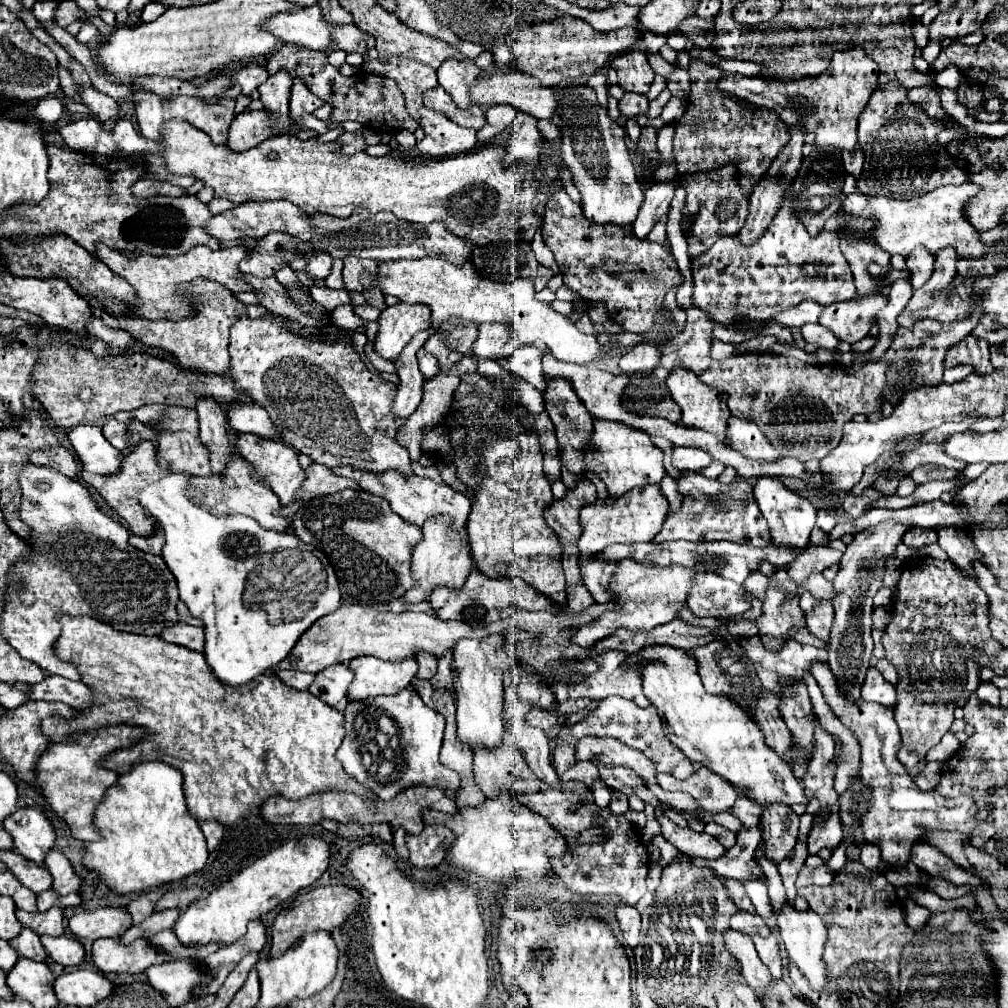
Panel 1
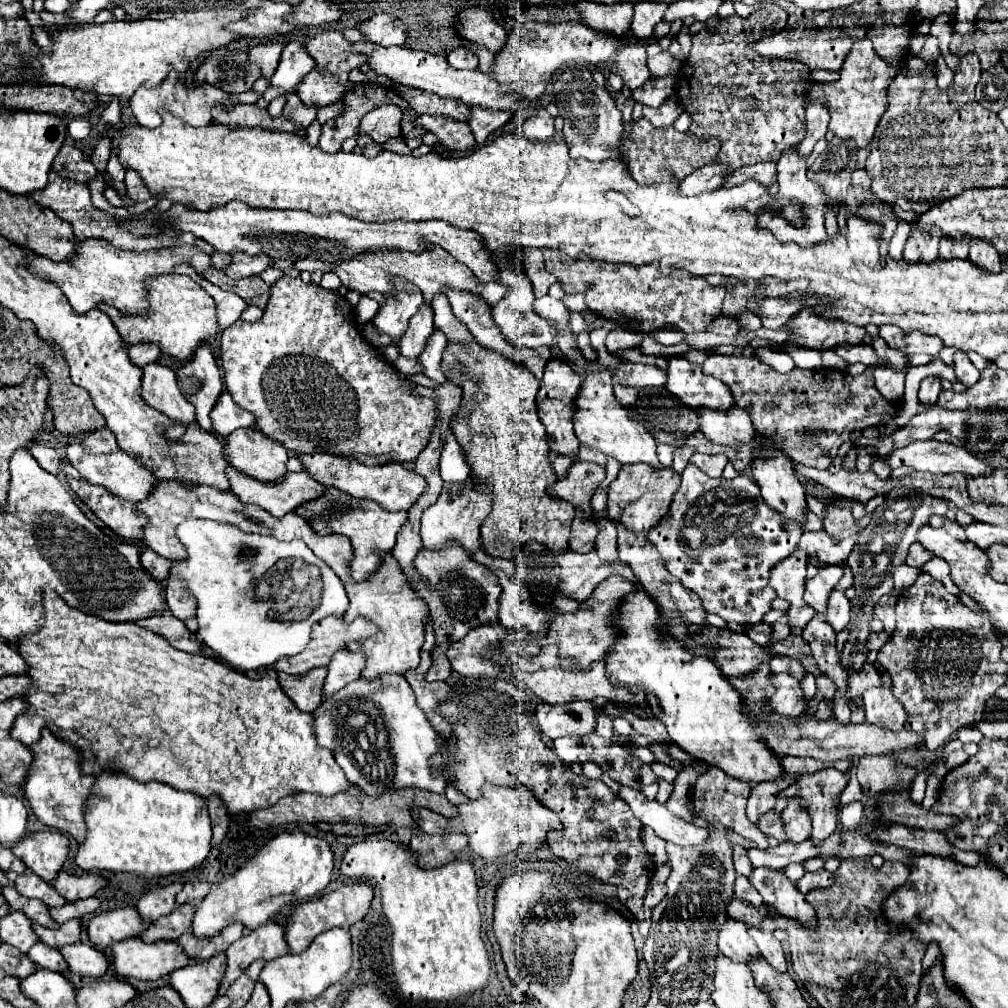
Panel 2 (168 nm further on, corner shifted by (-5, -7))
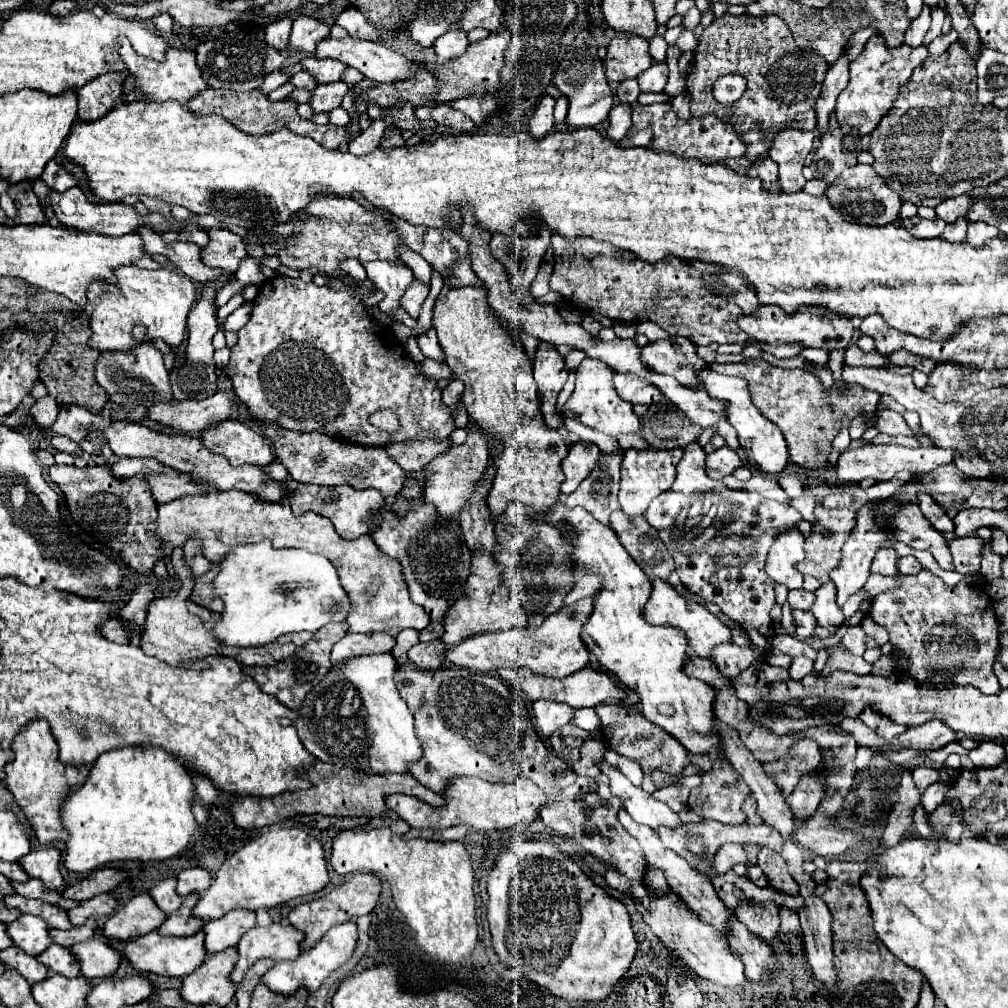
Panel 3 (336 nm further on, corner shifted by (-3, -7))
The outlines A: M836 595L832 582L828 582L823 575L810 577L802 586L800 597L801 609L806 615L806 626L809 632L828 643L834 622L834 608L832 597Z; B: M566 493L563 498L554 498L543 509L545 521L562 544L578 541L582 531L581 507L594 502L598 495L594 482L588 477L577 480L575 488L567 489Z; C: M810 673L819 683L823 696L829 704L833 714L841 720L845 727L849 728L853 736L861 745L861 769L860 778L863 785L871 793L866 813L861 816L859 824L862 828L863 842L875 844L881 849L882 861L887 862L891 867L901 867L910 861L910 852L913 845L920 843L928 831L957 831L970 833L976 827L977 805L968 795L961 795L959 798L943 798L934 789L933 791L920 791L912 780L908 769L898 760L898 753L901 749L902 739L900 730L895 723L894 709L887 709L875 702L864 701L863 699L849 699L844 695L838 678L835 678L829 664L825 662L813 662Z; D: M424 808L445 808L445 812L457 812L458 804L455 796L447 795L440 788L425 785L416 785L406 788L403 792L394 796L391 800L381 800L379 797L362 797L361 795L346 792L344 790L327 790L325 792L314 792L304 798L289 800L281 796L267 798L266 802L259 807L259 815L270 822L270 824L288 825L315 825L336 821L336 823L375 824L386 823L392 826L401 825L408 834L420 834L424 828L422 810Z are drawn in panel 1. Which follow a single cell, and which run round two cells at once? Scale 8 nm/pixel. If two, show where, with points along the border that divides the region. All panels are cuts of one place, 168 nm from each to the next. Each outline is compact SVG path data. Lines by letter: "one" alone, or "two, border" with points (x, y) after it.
A: two, border (802, 590), (808, 590), (815, 597), (826, 598), (831, 601)
B: one
C: one
D: one

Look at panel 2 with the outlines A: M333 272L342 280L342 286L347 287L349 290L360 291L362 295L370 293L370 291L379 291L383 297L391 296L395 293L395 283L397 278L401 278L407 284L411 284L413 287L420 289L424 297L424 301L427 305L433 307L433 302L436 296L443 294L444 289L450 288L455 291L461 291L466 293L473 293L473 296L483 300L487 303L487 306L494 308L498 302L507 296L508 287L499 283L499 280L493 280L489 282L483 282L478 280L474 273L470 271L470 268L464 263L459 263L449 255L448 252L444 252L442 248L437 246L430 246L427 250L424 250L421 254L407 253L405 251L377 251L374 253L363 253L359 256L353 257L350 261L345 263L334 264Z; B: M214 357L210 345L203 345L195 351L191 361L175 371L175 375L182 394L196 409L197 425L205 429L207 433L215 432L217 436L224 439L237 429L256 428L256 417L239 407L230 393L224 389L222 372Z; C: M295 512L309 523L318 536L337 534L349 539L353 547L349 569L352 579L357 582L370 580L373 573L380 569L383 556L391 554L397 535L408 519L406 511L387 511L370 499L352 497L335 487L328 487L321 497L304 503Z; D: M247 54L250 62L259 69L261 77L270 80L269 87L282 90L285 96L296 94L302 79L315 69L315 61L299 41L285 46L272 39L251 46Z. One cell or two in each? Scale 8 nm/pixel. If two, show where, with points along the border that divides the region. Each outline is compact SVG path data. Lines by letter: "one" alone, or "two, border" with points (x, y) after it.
A: one
B: two, border (223, 388), (216, 404), (209, 413), (214, 431)
C: one
D: two, border (285, 46), (281, 51), (270, 80)

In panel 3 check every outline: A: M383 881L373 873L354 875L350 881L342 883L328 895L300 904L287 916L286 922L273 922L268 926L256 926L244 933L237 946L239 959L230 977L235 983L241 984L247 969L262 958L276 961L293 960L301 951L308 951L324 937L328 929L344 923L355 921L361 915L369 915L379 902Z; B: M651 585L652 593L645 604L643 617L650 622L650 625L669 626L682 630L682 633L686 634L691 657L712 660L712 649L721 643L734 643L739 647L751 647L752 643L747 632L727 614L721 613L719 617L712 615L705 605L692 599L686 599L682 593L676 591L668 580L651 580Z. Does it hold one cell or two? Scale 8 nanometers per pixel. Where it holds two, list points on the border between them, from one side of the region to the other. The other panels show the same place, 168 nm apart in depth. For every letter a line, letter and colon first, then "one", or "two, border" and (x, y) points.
A: two, border (285, 922), (295, 926), (304, 935), (299, 945), (301, 950)
B: two, border (718, 617), (729, 630), (733, 642)

